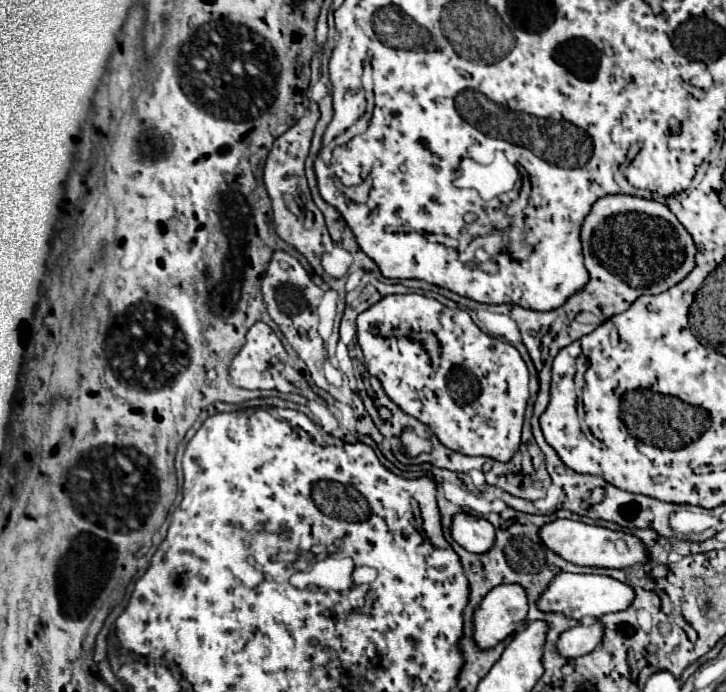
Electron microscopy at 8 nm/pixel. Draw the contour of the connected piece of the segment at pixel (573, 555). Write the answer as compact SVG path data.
M556 519L538 531L544 545L552 549L562 559L574 563L574 565L592 565L592 567L610 567L610 569L626 569L634 563L644 563L648 559L646 547L640 539L634 535L626 535L622 531L610 531L596 525L586 525L582 521L570 521L570 519Z

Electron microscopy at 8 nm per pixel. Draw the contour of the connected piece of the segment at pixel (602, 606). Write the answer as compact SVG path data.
M558 573L554 577L554 581L548 585L548 589L540 595L538 599L538 609L542 613L562 613L570 619L584 619L584 617L602 617L606 613L614 613L614 611L622 611L626 609L634 599L634 591L612 579L612 577L604 577L604 575L574 575L574 573Z

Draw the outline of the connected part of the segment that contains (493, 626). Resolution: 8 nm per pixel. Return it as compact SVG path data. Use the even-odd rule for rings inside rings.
M520 585L494 587L474 611L474 641L478 649L492 649L510 633L522 629L528 603Z

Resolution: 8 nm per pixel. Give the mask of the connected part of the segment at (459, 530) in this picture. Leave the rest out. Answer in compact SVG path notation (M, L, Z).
M456 513L450 525L452 539L470 553L486 553L494 545L494 527L484 517Z

